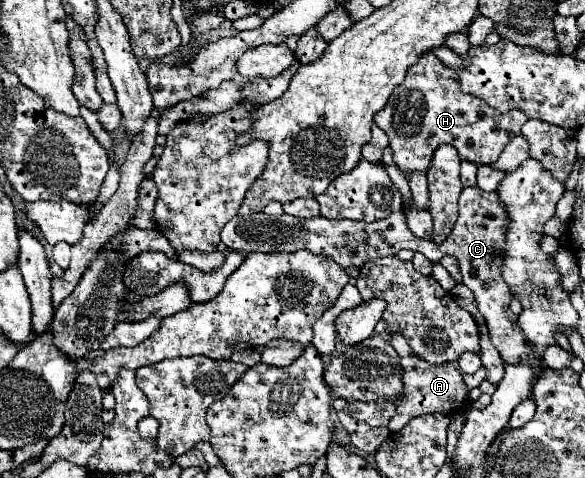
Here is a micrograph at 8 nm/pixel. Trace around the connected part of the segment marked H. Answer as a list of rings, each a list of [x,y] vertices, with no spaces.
[[[424,52],[418,56],[418,64],[408,68],[404,82],[392,90],[388,104],[376,112],[374,122],[390,138],[394,160],[406,176],[410,172],[428,170],[434,150],[450,142],[460,150],[460,158],[478,166],[492,164],[504,150],[504,144],[508,144],[512,136],[518,136],[528,120],[520,110],[502,114],[488,108],[488,104],[462,92],[458,81],[459,72],[448,66],[444,68],[434,52]]]

